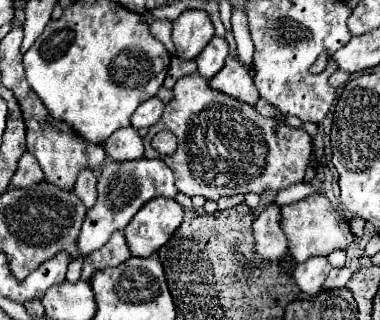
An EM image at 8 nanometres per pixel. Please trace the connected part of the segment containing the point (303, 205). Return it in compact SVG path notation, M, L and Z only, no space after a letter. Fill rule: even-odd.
M316 192L300 202L282 206L282 228L288 236L288 252L292 254L292 258L300 264L312 256L328 256L330 252L338 250L338 248L348 248L348 244L354 240L352 232L350 232L350 224L338 214L338 210L334 210L334 206L330 204L330 200Z

